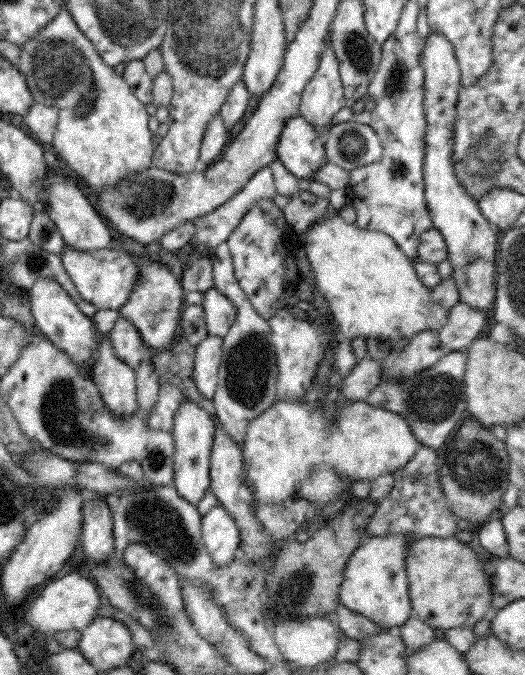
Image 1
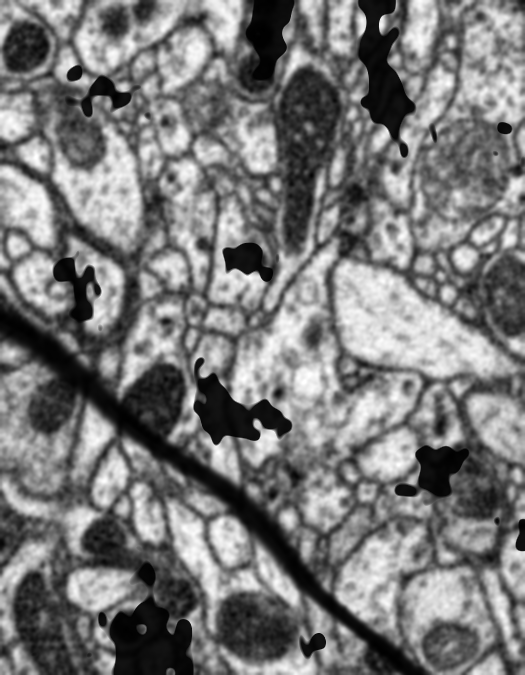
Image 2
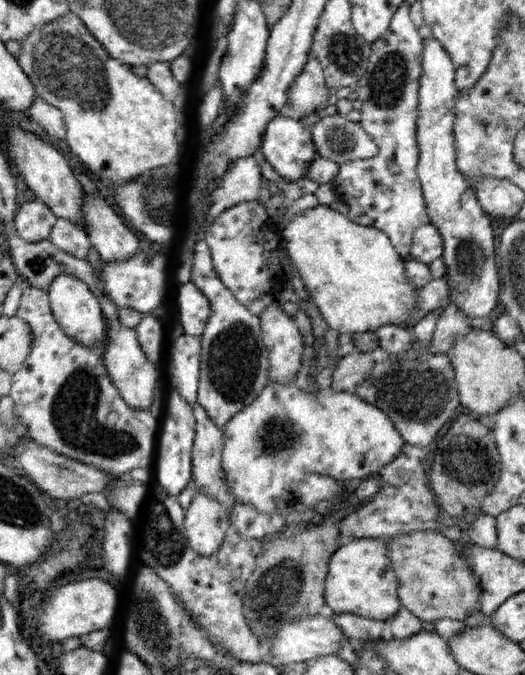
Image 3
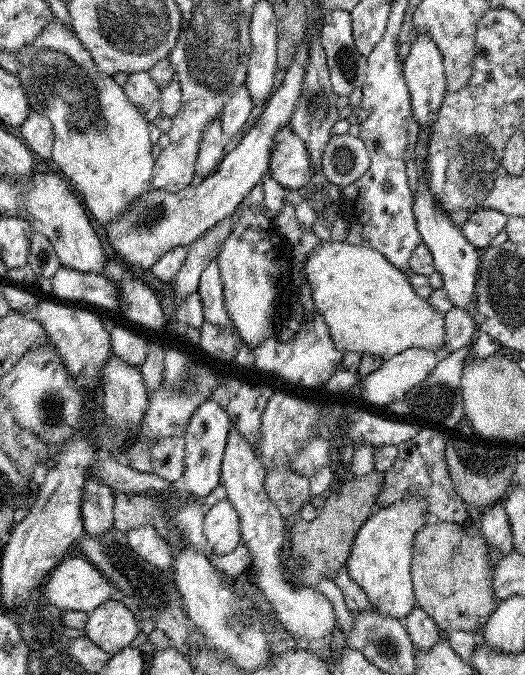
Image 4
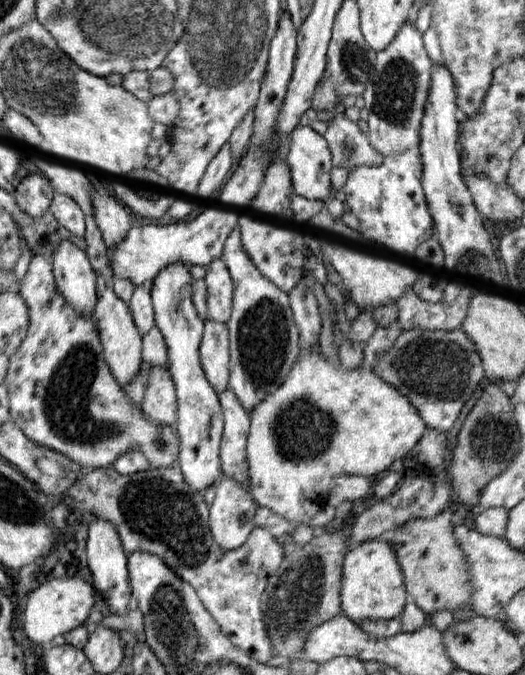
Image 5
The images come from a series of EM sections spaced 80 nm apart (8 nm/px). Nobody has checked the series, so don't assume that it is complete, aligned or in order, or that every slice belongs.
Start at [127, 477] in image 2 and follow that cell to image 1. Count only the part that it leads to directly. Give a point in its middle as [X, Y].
[99, 543]

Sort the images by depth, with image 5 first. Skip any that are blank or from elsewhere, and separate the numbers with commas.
5, 3, 1, 4, 2

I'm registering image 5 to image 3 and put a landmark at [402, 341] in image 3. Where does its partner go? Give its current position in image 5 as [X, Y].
[423, 316]

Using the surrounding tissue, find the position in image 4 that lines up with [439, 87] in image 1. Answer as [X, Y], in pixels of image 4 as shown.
[428, 98]

